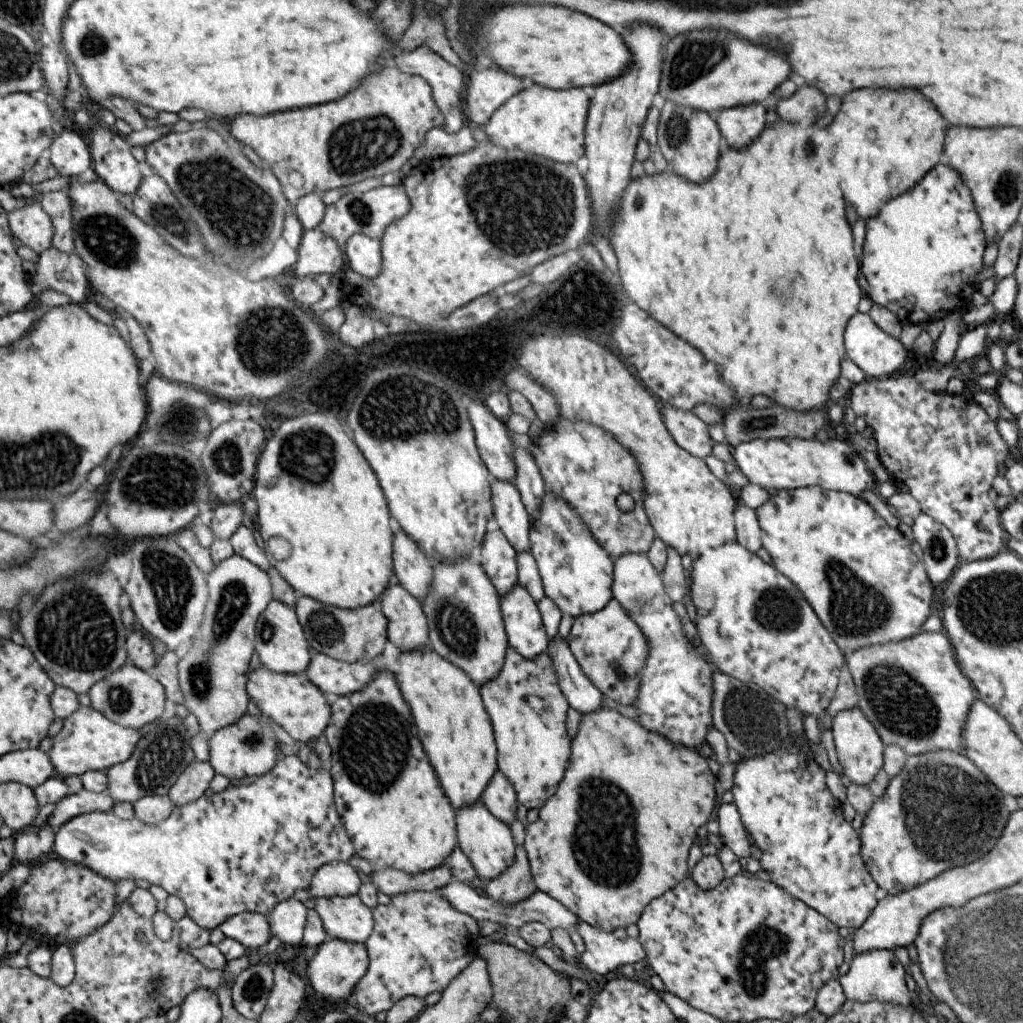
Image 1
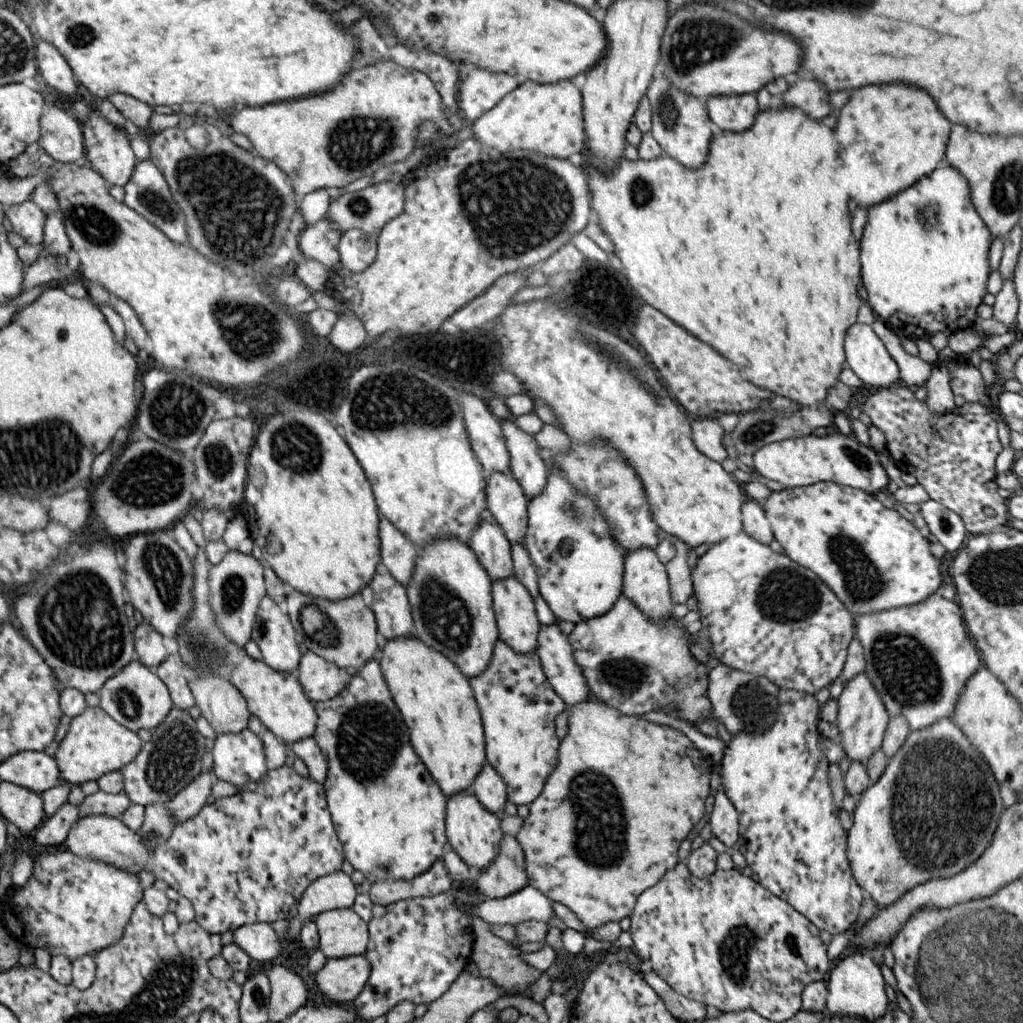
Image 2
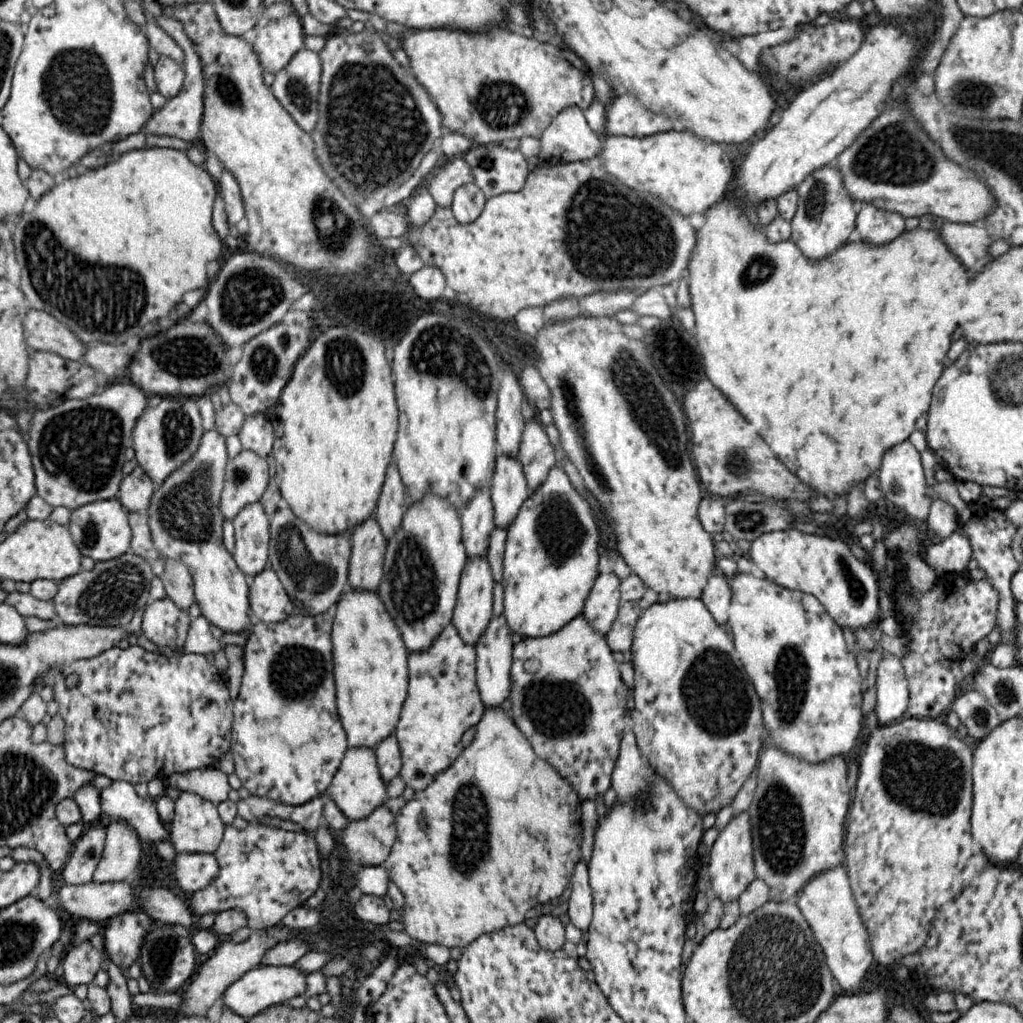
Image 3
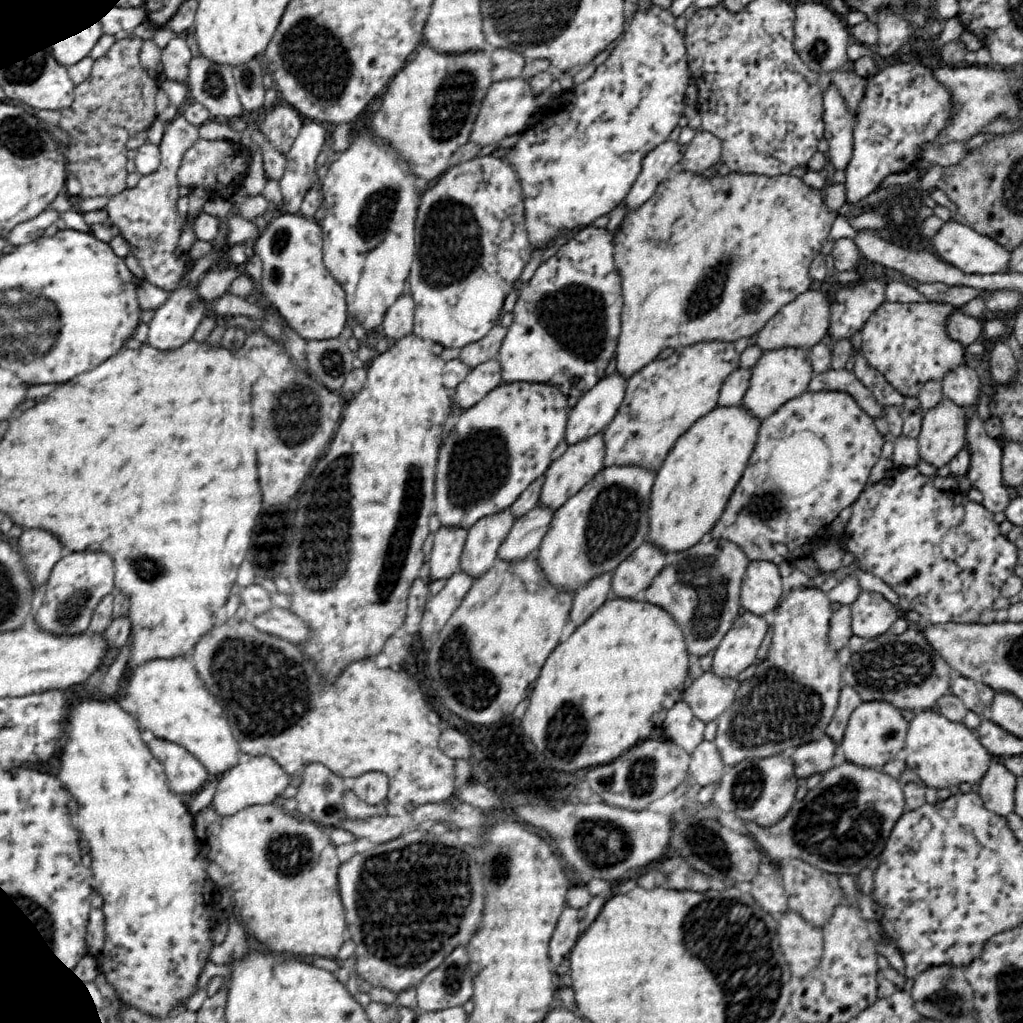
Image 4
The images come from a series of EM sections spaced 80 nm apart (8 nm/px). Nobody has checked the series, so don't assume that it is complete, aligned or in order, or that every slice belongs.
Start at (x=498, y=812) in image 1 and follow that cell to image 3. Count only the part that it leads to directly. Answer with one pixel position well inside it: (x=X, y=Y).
(x=388, y=755)

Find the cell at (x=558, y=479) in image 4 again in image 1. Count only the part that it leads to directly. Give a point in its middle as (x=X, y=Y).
(x=525, y=632)

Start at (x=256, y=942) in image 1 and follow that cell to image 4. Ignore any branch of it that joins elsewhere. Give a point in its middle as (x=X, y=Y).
(x=984, y=472)

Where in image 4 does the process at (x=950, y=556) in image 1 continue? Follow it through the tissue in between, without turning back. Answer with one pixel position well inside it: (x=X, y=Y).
(x=299, y=176)

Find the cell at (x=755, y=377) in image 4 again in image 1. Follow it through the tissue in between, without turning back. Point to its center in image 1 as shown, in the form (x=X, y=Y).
(x=488, y=844)

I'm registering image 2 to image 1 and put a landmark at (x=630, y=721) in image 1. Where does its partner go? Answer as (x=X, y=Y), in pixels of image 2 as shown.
(x=628, y=721)

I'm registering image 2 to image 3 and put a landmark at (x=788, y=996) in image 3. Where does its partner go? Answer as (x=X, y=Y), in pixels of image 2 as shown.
(x=956, y=827)

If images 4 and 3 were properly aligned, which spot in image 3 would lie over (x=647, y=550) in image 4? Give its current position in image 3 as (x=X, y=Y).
(x=372, y=569)

